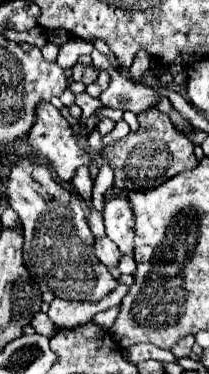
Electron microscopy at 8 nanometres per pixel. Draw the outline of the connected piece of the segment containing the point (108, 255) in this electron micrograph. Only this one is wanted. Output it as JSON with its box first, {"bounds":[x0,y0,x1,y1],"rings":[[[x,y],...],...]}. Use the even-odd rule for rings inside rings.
{"bounds":[94,238,120,268],"rings":[[[100,238],[100,240],[96,240],[96,244],[94,244],[94,254],[98,256],[98,260],[104,264],[104,266],[108,266],[108,268],[116,268],[118,266],[118,262],[120,262],[120,250],[112,244],[112,240],[110,238]]]}

